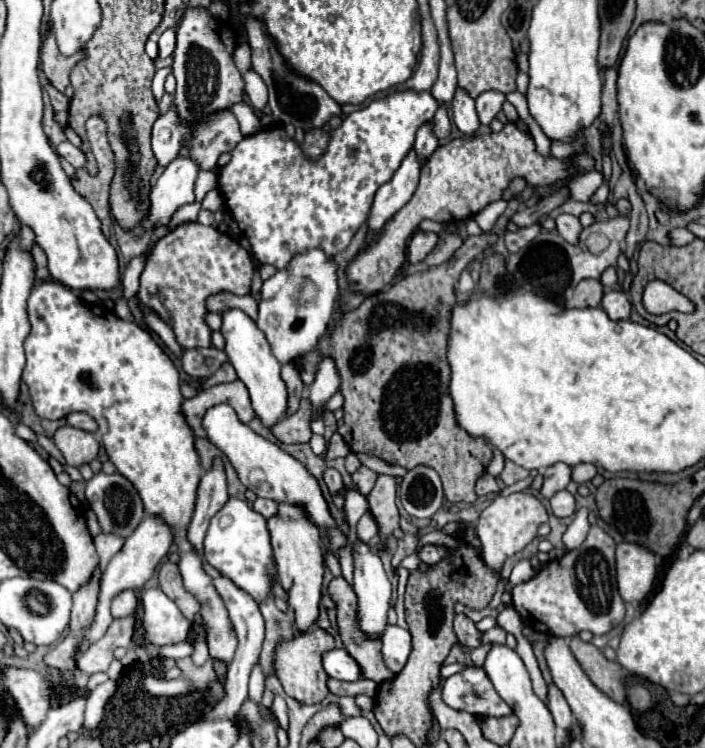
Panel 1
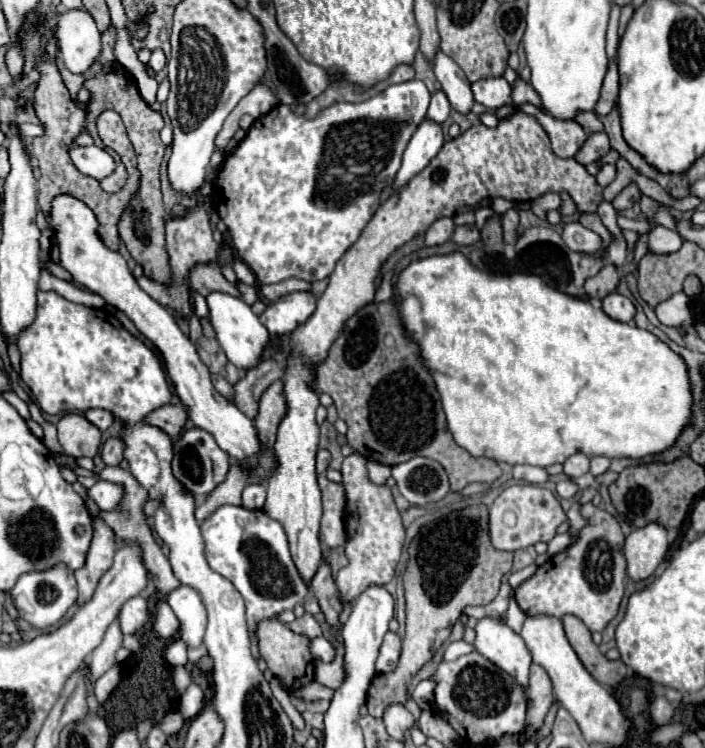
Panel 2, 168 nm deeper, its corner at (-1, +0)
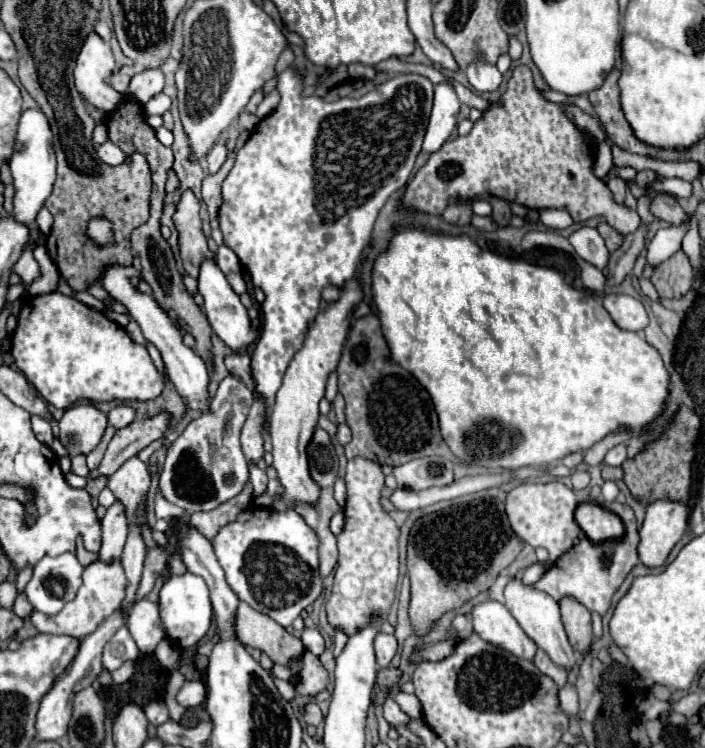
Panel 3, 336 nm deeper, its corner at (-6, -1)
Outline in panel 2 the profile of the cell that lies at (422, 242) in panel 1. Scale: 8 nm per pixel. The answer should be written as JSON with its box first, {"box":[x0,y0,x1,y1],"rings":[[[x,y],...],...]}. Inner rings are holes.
{"box":[425,218,453,246],"rings":[[[439,218],[427,232],[425,232],[425,246],[439,246],[447,242],[453,234],[453,220],[451,218]]]}

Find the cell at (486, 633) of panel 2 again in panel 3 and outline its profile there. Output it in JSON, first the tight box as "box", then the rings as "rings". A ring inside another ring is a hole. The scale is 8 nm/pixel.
{"box":[472,601,536,659],"rings":[[[482,601],[472,609],[474,631],[492,645],[498,645],[516,657],[534,659],[536,643],[524,633],[506,605],[498,601]]]}

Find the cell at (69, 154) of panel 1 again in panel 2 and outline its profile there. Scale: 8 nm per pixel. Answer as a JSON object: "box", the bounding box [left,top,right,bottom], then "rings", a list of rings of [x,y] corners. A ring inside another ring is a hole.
{"box":[69,146,115,180],"rings":[[[71,146],[69,156],[71,156],[77,170],[81,170],[83,174],[93,176],[97,180],[109,176],[115,170],[113,158],[105,150],[101,150],[97,146],[85,146],[85,148]]]}

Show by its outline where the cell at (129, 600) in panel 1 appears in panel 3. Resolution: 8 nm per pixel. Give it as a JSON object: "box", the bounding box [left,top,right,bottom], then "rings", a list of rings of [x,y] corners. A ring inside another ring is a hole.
{"box":[128,599,164,653],"rings":[[[140,599],[134,603],[130,617],[128,617],[128,629],[142,653],[152,653],[156,645],[164,639],[164,631],[160,627],[160,615],[156,603],[148,599]]]}

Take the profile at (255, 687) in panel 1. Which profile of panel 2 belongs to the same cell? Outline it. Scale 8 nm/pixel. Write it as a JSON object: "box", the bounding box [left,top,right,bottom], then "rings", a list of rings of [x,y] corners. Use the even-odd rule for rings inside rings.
{"box":[201,504,309,638],"rings":[[[227,504],[227,506],[217,508],[207,520],[203,520],[201,532],[203,532],[203,540],[205,540],[205,558],[207,558],[209,566],[217,574],[227,578],[245,600],[247,624],[249,624],[251,638],[255,638],[255,628],[259,626],[261,620],[279,616],[279,612],[283,612],[283,610],[293,610],[293,606],[299,604],[301,600],[305,600],[305,596],[309,594],[309,586],[301,580],[301,576],[295,570],[295,564],[289,554],[289,546],[287,546],[287,536],[283,532],[281,524],[271,520],[263,512],[255,512],[255,510],[247,510],[243,506]]]}

